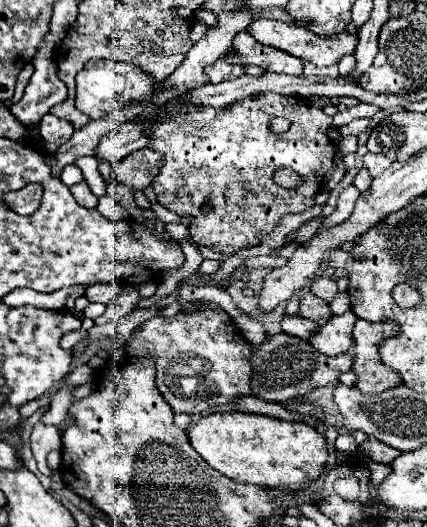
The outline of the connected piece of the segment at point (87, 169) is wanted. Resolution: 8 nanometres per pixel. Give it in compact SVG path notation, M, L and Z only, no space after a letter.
M80 156L80 158L76 158L76 160L74 160L74 164L82 170L84 180L86 180L86 184L90 186L90 190L92 190L98 198L102 198L102 196L106 194L108 186L106 186L104 178L102 178L102 176L100 176L100 172L98 172L98 162L96 162L96 158Z

